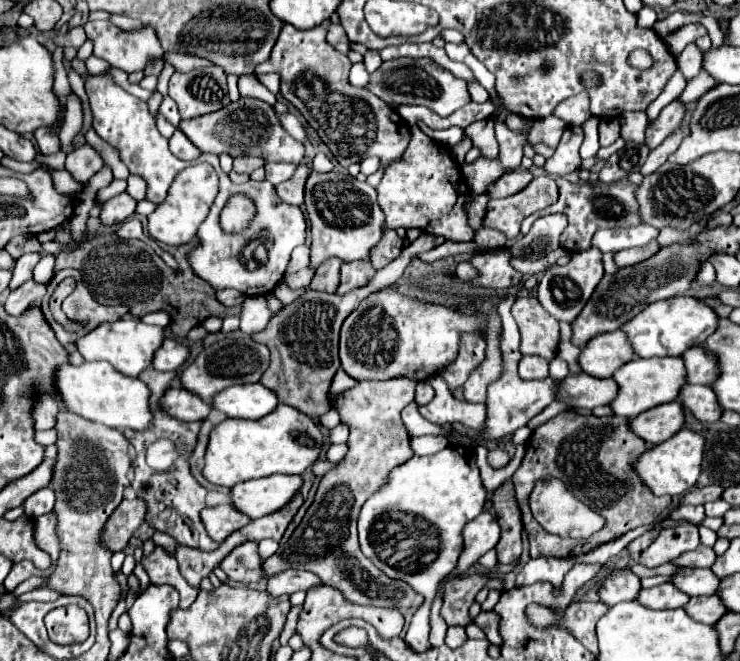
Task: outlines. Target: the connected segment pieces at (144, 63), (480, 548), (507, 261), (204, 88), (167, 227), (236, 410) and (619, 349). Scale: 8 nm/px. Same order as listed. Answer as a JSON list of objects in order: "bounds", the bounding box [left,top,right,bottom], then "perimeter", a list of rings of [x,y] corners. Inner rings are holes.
[{"bounds":[85,20,165,72],"perimeter":[[[97,20],[97,22],[87,22],[85,32],[95,44],[93,54],[97,58],[107,60],[113,68],[119,68],[123,72],[145,70],[153,60],[161,60],[163,54],[165,54],[153,26],[141,26],[141,28],[135,28],[135,30],[121,30],[121,28],[113,26],[109,20]]]},{"bounds":[449,512,501,578],"perimeter":[[[483,512],[475,520],[471,520],[467,524],[467,528],[463,530],[465,550],[463,550],[463,556],[459,556],[459,570],[455,570],[449,578],[457,576],[457,574],[463,574],[487,550],[495,548],[497,542],[499,542],[499,534],[501,534],[499,522],[491,512]]]},{"bounds":[469,250,521,290],"perimeter":[[[501,250],[497,254],[477,254],[469,260],[477,270],[479,278],[473,280],[473,286],[485,286],[495,290],[505,290],[509,286],[517,286],[521,282],[521,274],[511,266],[511,254]]]},{"bounds":[169,68,229,118],"perimeter":[[[199,68],[199,70],[191,70],[191,72],[175,72],[171,76],[169,82],[169,96],[175,100],[175,104],[179,106],[179,114],[181,118],[195,118],[195,116],[203,116],[207,112],[215,112],[223,106],[227,106],[229,94],[227,94],[227,84],[225,78],[219,82],[217,76],[213,72],[205,72],[205,70],[215,70],[215,68]]]},{"bounds":[149,164,217,246],"perimeter":[[[195,164],[185,168],[171,186],[171,192],[165,202],[161,202],[153,214],[149,214],[149,234],[169,246],[179,246],[189,242],[195,234],[203,216],[207,216],[209,206],[217,196],[217,174],[209,164]]]},{"bounds":[213,384,277,418],"perimeter":[[[263,384],[231,386],[213,400],[215,408],[229,418],[263,418],[277,408],[277,394]]]},{"bounds":[579,332,635,378],"perimeter":[[[611,332],[603,336],[595,336],[587,348],[581,350],[579,364],[585,374],[599,376],[599,378],[611,378],[617,368],[631,362],[635,356],[635,350],[631,348],[631,342],[625,332]]]}]

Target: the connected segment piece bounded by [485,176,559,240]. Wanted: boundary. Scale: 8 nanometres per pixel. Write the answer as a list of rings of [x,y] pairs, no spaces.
[[[535,176],[521,192],[503,200],[491,200],[485,214],[485,226],[497,228],[509,240],[515,240],[521,222],[533,212],[555,204],[557,196],[557,184],[553,178]]]

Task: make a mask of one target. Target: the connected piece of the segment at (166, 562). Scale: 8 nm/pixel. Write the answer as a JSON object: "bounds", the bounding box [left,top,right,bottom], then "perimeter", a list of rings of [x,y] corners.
{"bounds":[141,546,197,608],"perimeter":[[[155,546],[149,556],[141,558],[141,564],[151,584],[169,584],[179,592],[179,608],[189,608],[195,602],[197,598],[195,588],[191,588],[187,580],[183,580],[175,556],[167,554],[163,546]]]}

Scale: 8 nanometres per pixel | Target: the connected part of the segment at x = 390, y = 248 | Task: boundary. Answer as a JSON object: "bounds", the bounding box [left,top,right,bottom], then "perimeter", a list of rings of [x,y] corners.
{"bounds":[371,230,403,270],"perimeter":[[[387,230],[383,234],[383,240],[371,250],[371,264],[375,270],[381,270],[391,260],[395,260],[403,250],[403,240],[397,236],[395,230]]]}

